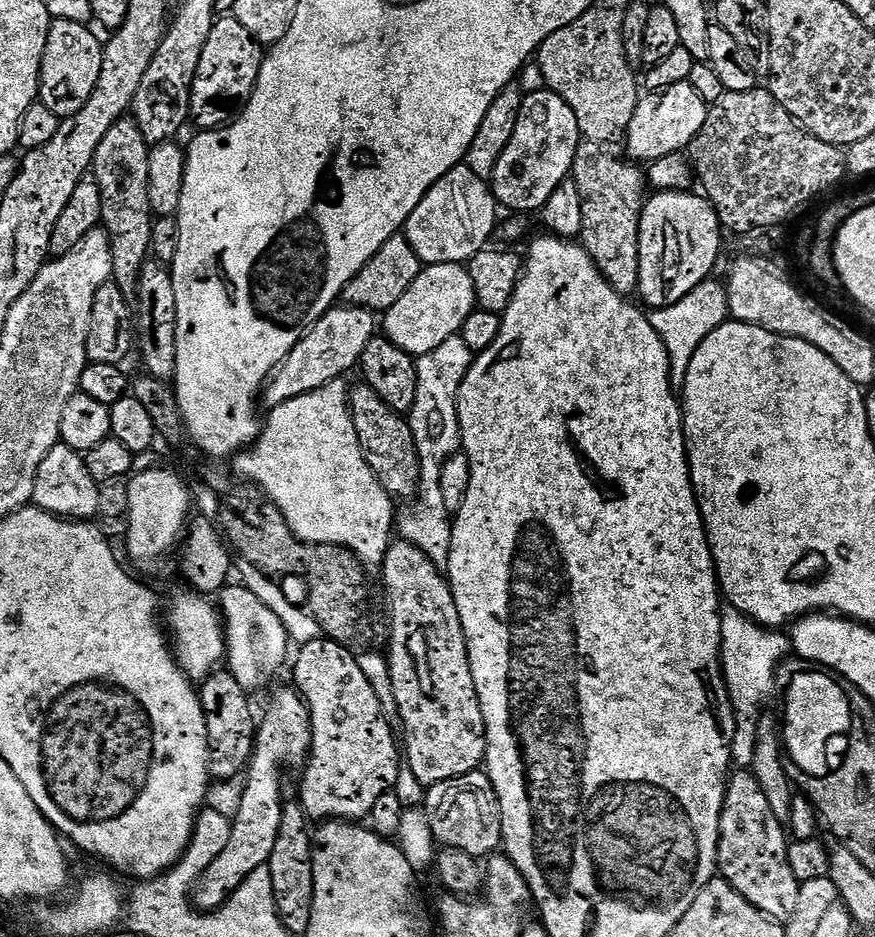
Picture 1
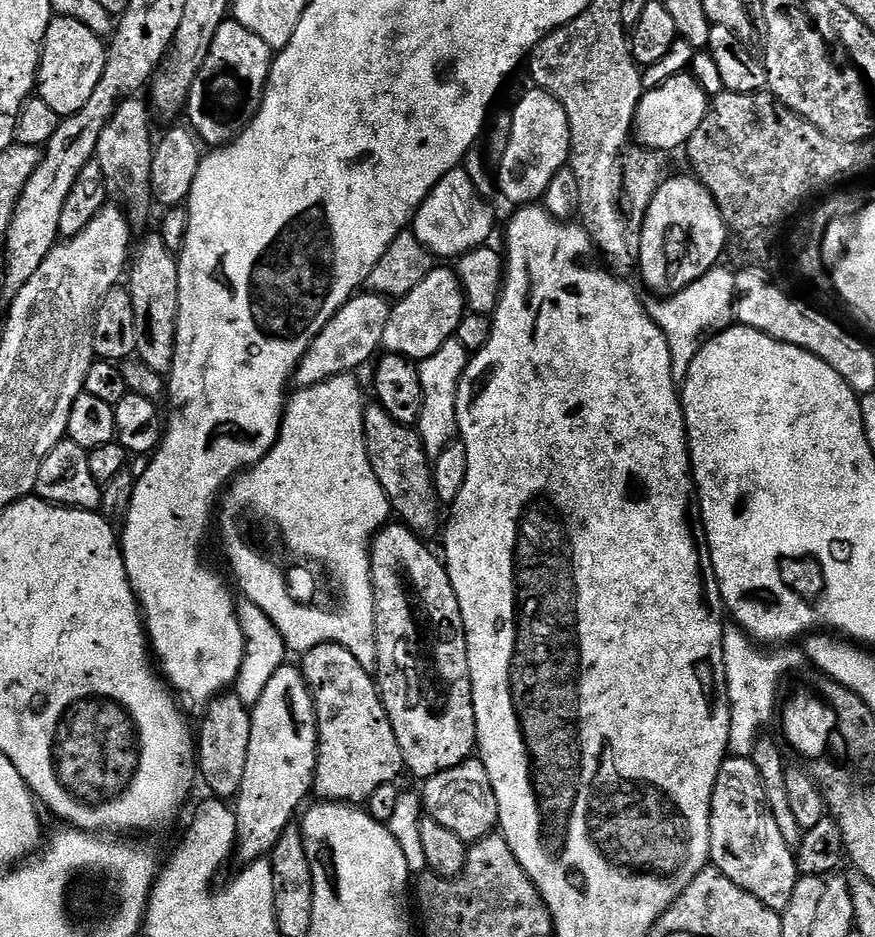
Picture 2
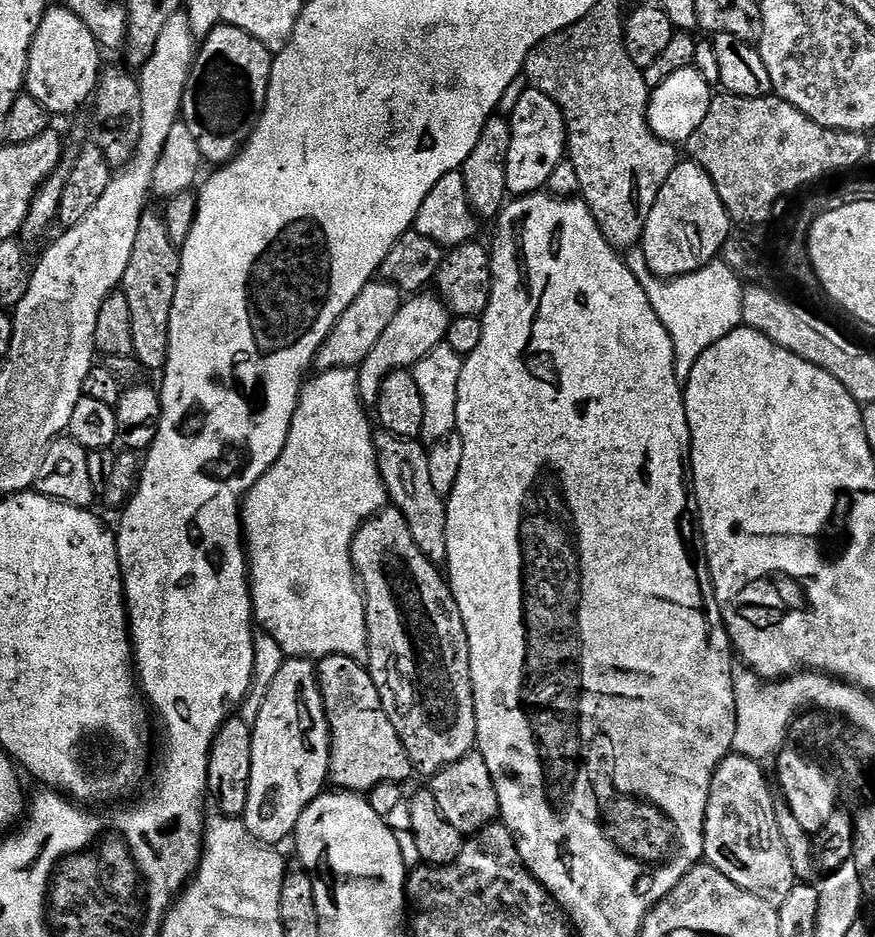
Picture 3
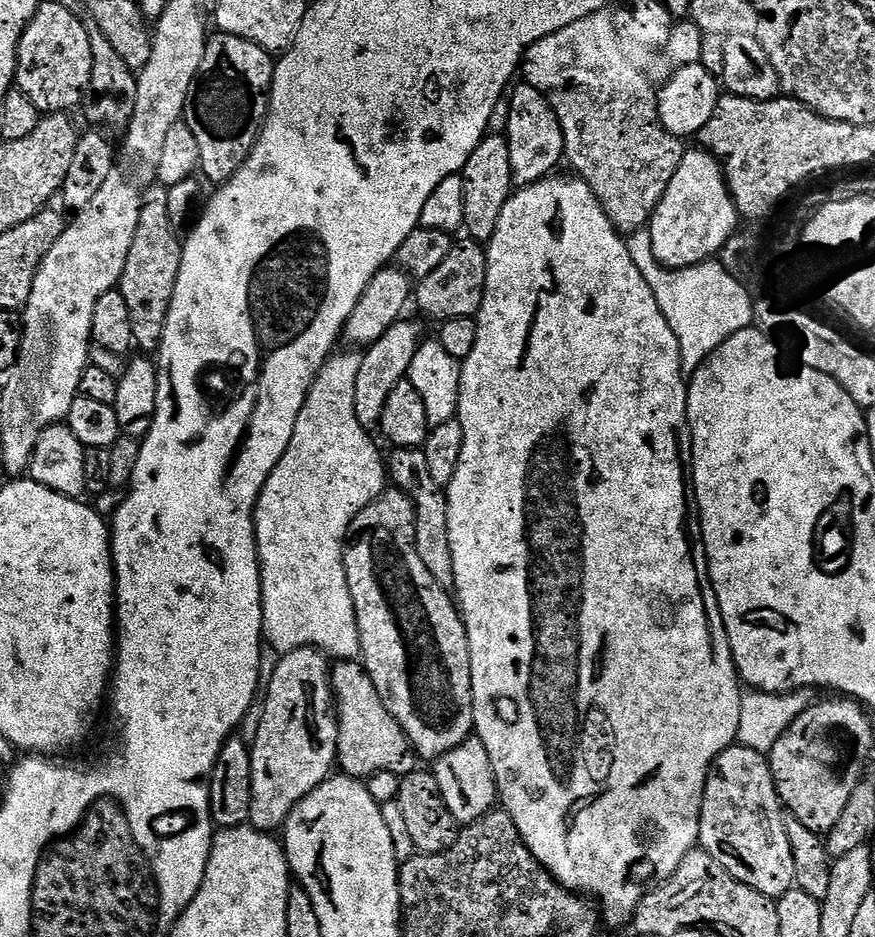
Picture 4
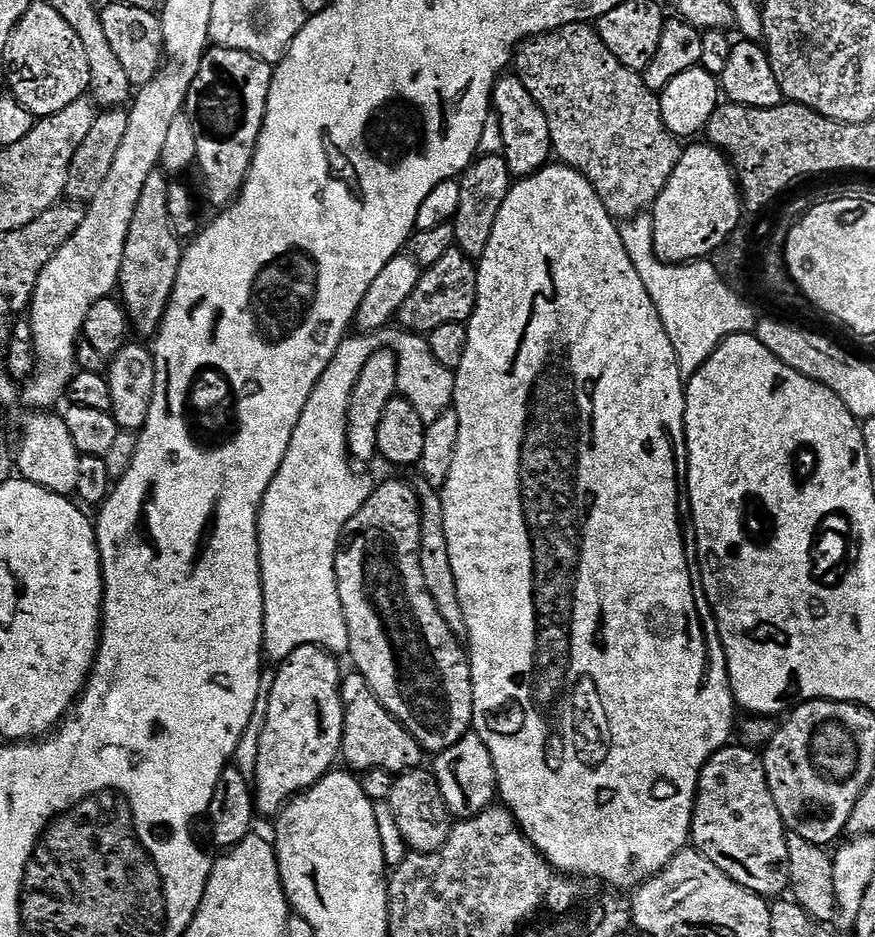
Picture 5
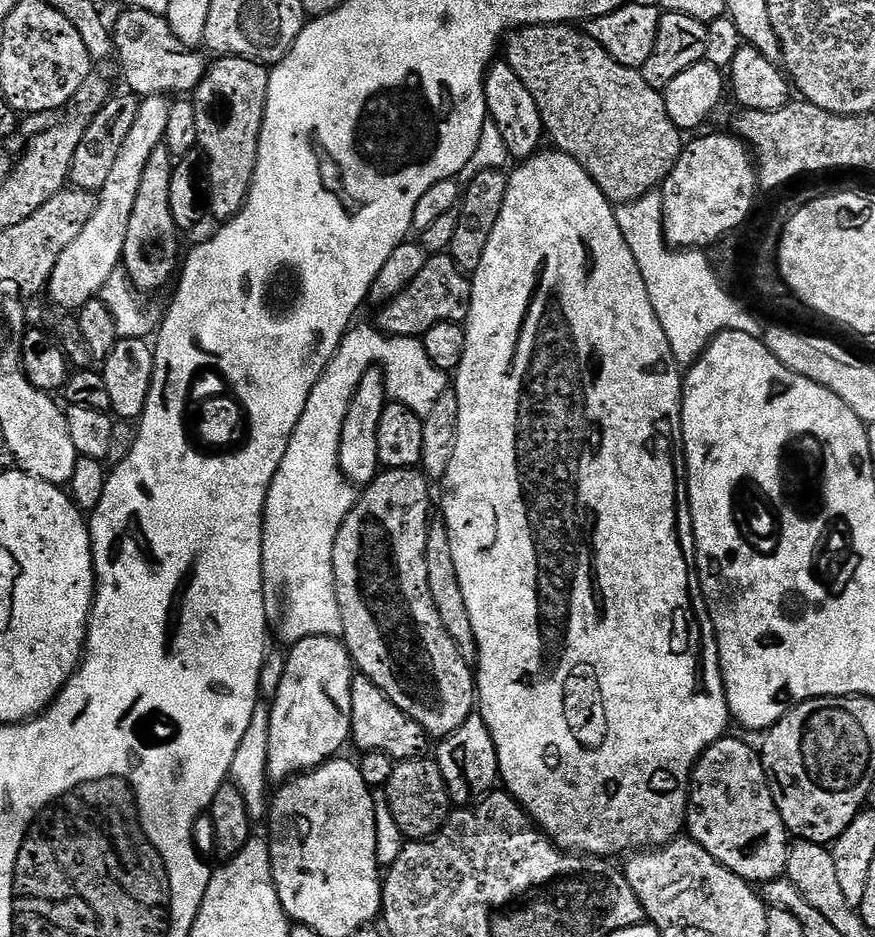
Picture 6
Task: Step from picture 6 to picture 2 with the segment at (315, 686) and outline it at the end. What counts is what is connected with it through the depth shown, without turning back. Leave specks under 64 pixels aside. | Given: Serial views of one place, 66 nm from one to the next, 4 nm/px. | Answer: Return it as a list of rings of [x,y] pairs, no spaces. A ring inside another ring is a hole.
[[[280,667],[266,682],[262,694],[255,697],[251,713],[253,733],[250,734],[249,760],[239,795],[234,800],[234,856],[244,866],[265,859],[293,823],[295,816],[292,815],[301,811],[300,803],[313,791],[316,756],[320,753],[316,704],[299,667]]]

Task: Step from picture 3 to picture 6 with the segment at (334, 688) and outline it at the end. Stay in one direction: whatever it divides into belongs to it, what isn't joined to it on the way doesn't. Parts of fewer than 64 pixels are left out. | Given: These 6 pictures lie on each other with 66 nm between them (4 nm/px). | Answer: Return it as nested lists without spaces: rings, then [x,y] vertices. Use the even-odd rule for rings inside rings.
[[[359,674],[353,675],[352,689],[350,690],[350,710],[352,711],[351,743],[360,747],[361,753],[381,752],[397,762],[401,760],[423,760],[429,755],[428,743],[430,737],[414,718],[410,718],[370,678]]]

